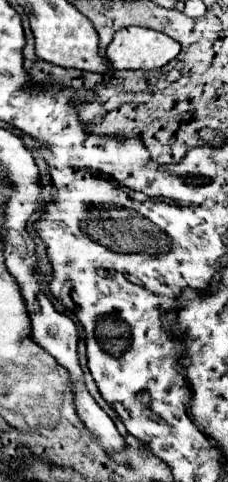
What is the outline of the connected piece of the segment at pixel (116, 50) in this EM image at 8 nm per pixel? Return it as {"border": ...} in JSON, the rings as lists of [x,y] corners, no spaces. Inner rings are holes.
{"border":[[[123,27],[107,47],[113,69],[161,69],[181,53],[181,45],[165,33],[145,27]]]}

